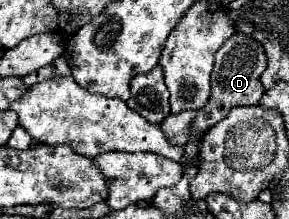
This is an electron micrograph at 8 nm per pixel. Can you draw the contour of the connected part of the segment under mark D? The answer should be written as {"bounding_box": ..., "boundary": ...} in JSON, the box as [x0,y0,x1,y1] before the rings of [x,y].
{"bounding_box":[182,33,266,187],"boundary":[[[234,33],[216,53],[216,63],[214,63],[214,71],[212,71],[212,95],[208,99],[208,103],[204,105],[204,109],[196,111],[196,121],[192,121],[192,137],[188,137],[184,151],[188,155],[188,161],[182,161],[182,183],[186,187],[188,181],[192,181],[198,173],[196,165],[194,165],[194,157],[198,153],[198,139],[204,135],[204,131],[208,131],[212,125],[216,125],[220,119],[224,119],[232,107],[240,107],[240,105],[258,105],[260,97],[264,93],[260,75],[266,69],[266,53],[264,47],[254,39],[248,37],[246,33]]]}

